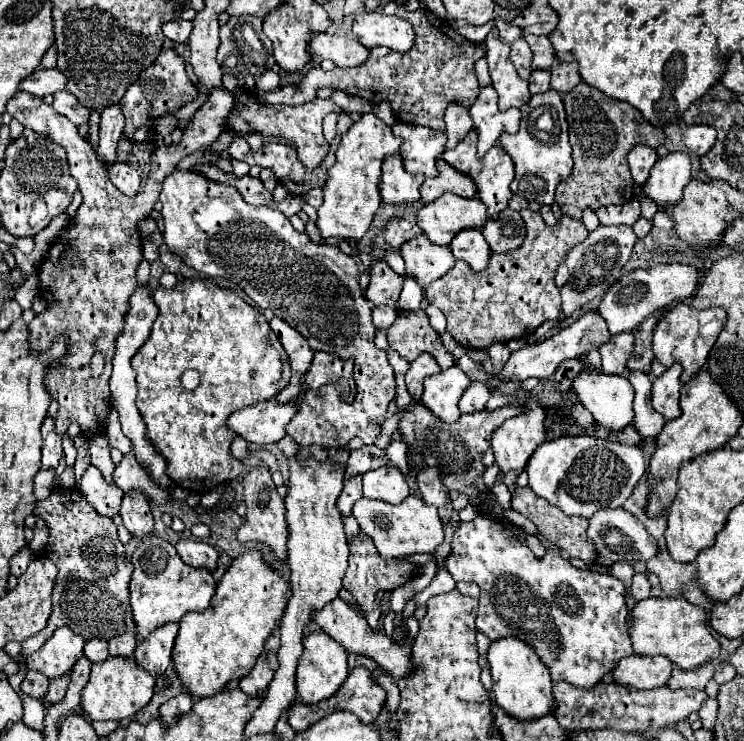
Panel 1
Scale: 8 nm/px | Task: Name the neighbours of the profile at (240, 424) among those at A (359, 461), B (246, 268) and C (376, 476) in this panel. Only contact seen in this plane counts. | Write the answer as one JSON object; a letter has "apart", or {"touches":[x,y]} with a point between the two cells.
{"A":"apart","B":{"touches":[289,421]},"C":"apart"}

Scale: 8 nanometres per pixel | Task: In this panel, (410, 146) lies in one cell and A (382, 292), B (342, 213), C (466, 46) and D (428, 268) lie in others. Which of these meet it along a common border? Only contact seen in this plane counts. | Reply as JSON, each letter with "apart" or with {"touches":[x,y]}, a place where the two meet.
{"A":"apart","B":{"touches":[397,136]},"C":{"touches":[420,125]},"D":"apart"}

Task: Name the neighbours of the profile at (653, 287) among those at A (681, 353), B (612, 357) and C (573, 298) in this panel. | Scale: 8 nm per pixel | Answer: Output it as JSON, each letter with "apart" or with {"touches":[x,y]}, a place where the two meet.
{"A":{"touches":[680,302]},"B":{"touches":[622,332]},"C":{"touches":[614,282]}}

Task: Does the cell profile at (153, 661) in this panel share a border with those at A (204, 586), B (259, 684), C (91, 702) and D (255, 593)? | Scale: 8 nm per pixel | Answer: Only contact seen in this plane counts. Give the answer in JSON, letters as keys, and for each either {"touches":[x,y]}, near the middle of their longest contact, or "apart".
{"A":{"touches":[158,627]},"B":"apart","C":{"touches":[143,667]},"D":{"touches":[173,643]}}

